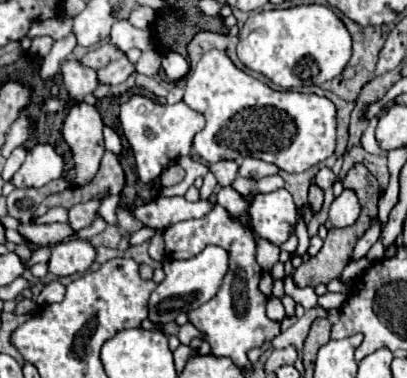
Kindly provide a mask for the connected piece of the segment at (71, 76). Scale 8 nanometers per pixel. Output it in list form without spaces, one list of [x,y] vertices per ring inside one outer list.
[[[77,58],[65,60],[61,64],[61,74],[65,80],[65,88],[75,102],[83,102],[87,94],[93,94],[97,88],[97,72],[91,68],[83,68]]]

